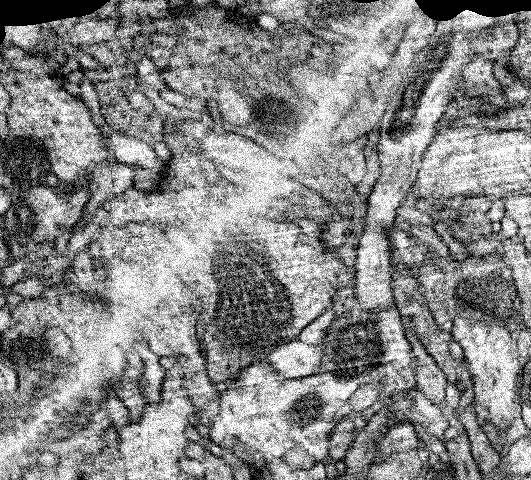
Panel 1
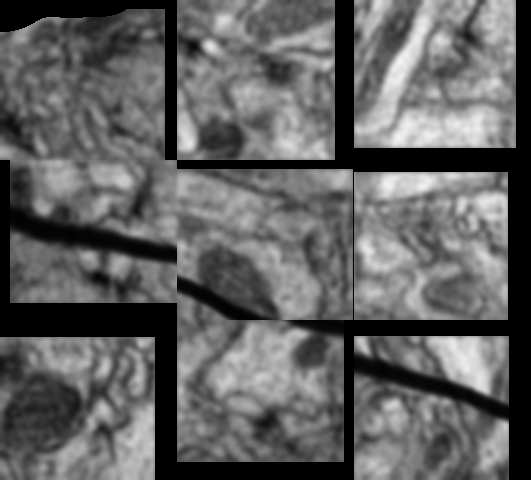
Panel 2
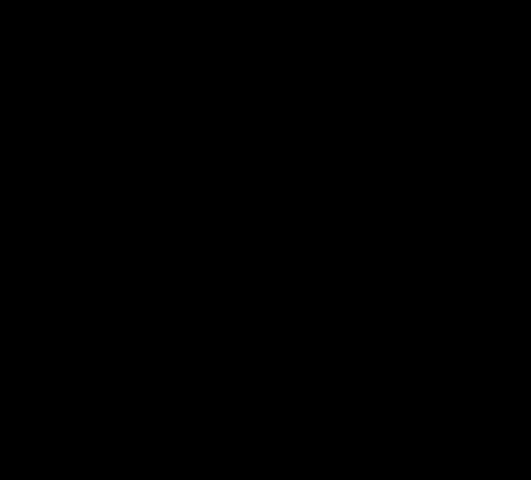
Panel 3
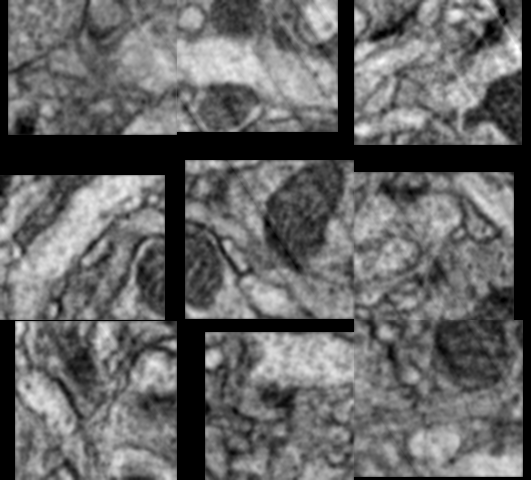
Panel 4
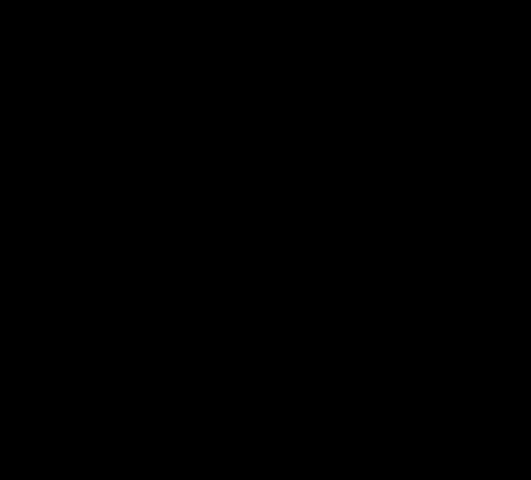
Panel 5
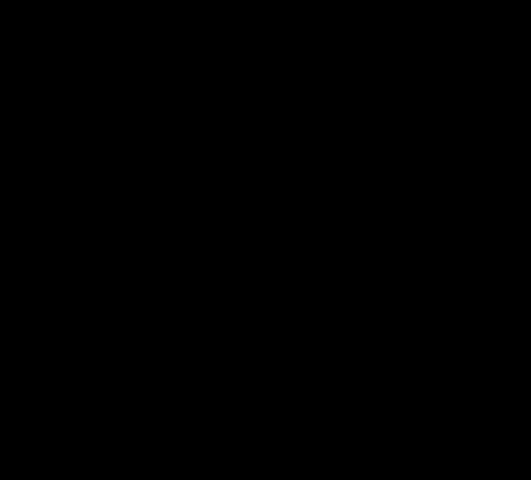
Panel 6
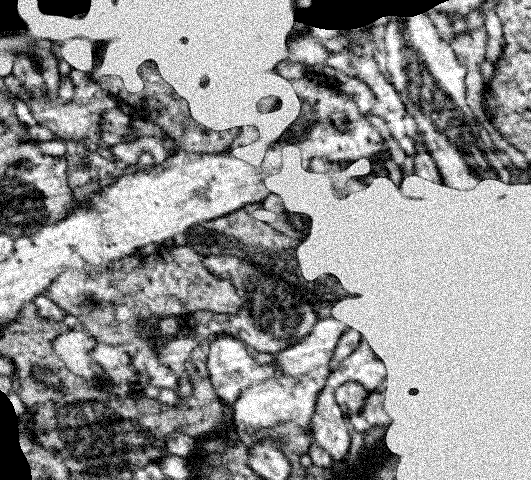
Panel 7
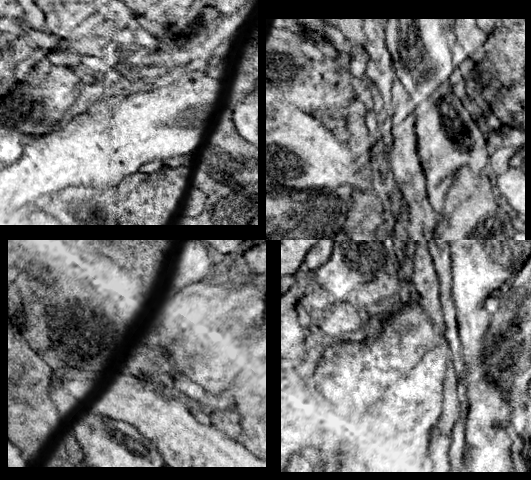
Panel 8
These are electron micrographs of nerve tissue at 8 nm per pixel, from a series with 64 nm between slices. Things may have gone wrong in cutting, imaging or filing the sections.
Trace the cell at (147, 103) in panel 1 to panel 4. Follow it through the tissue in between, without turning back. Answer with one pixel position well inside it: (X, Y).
(428, 14)

